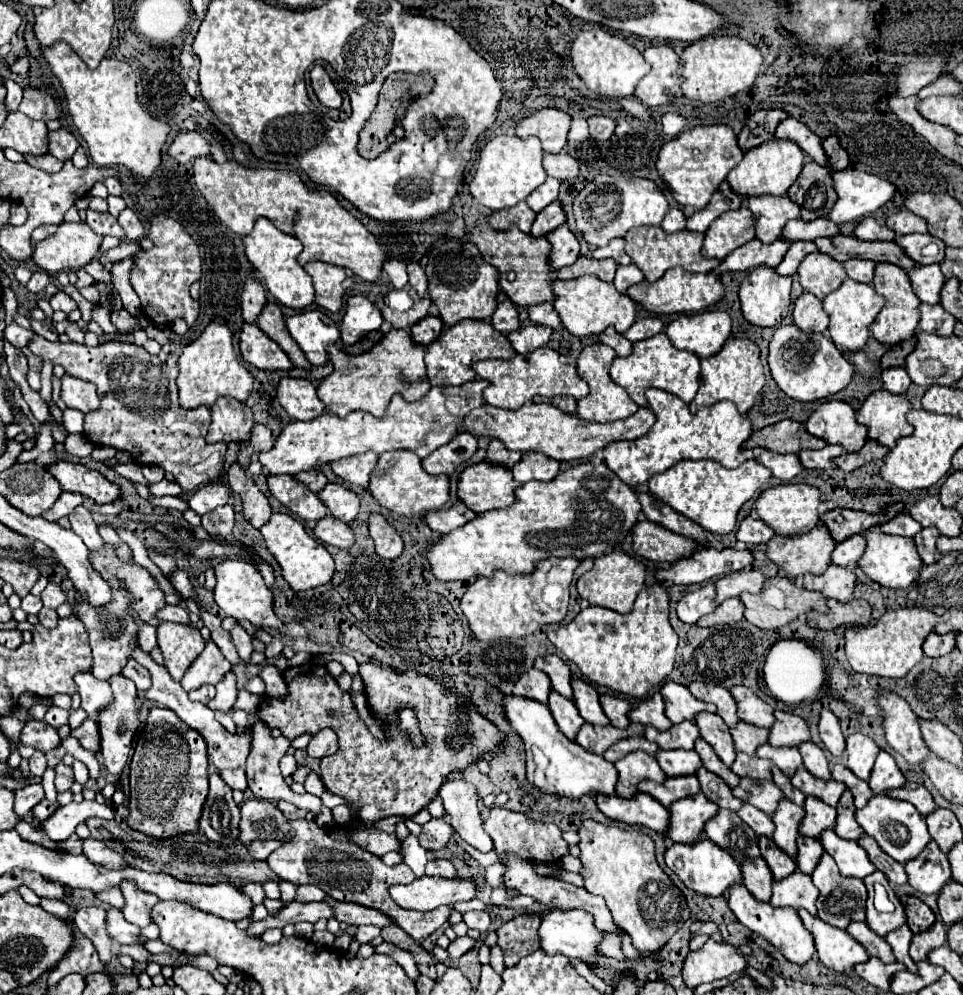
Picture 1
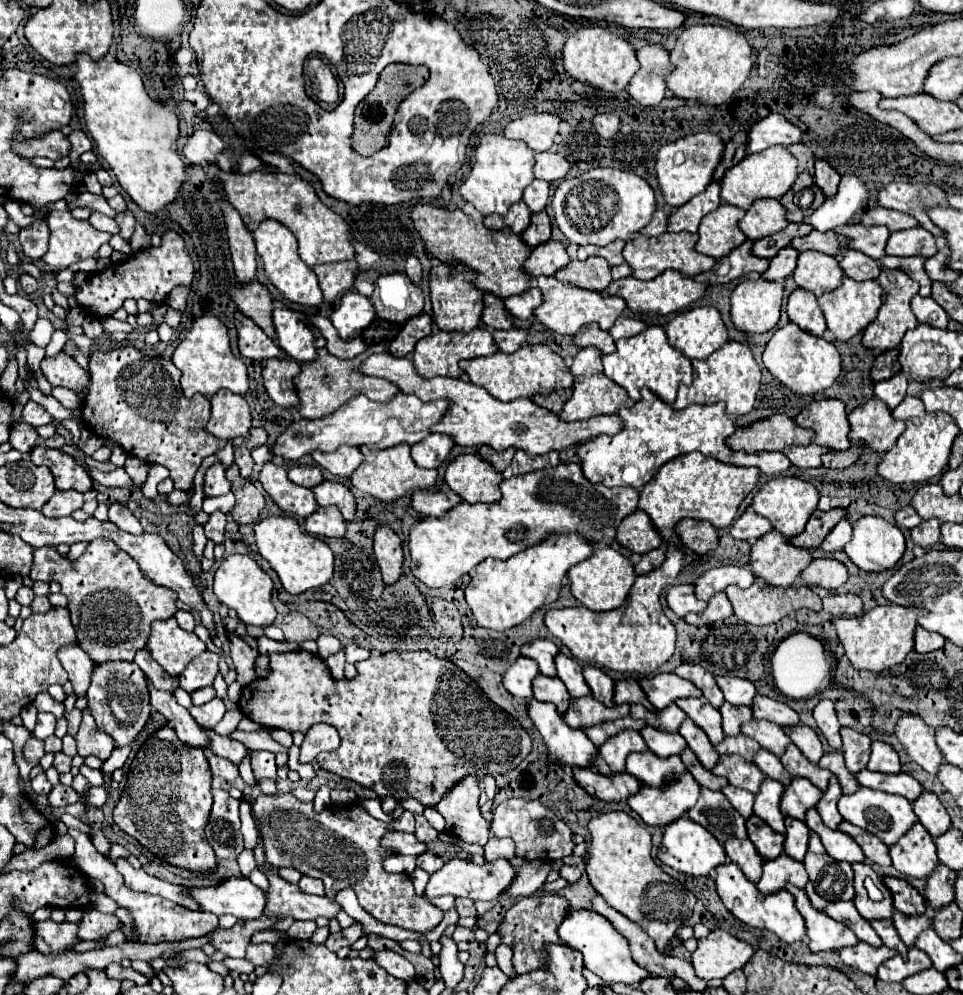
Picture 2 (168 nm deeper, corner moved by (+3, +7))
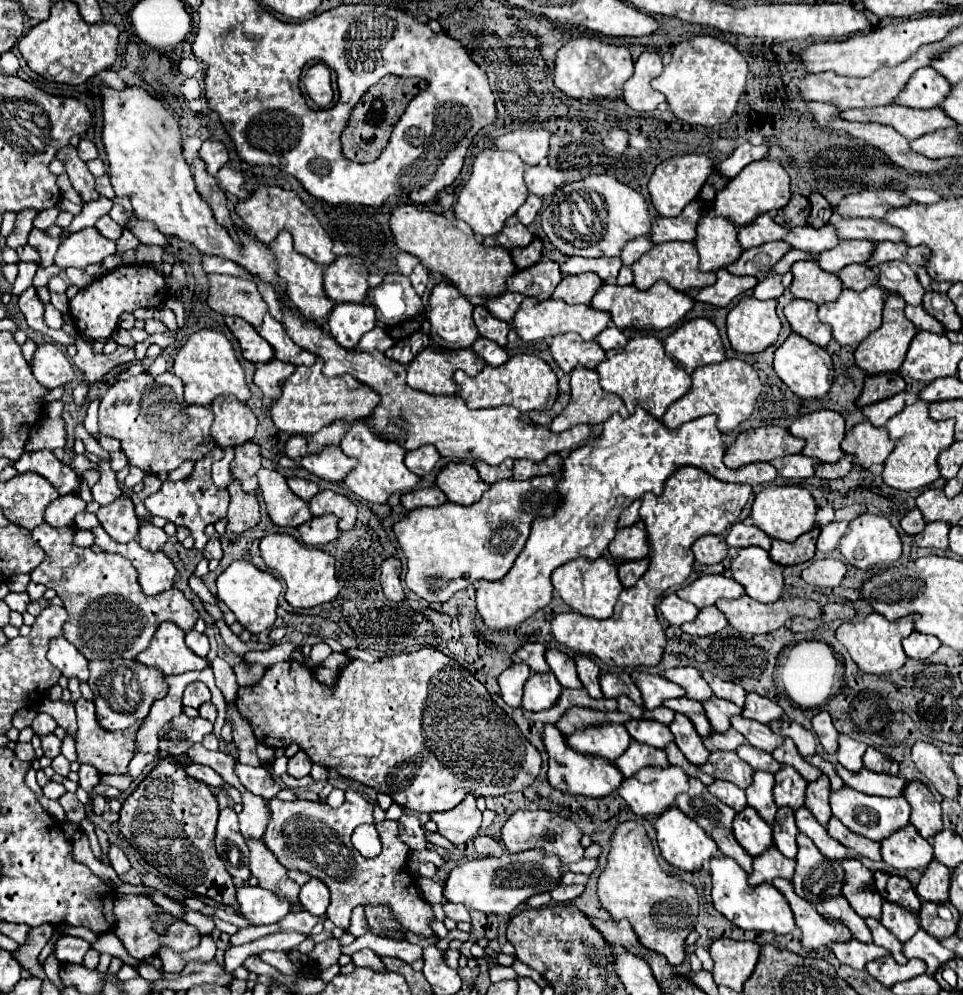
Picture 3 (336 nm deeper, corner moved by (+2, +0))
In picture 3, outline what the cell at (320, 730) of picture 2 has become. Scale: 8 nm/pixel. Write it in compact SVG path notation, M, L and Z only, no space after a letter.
M299 751L299 753L295 753L295 755L289 759L287 775L299 779L299 777L309 775L309 771L311 771L311 761L309 761L309 755L307 755L305 751Z

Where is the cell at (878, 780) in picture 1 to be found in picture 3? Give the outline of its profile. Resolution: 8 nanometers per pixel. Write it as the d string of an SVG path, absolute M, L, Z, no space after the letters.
M867 747L865 755L863 755L863 767L869 771L887 773L887 775L897 775L897 771L899 771L899 765L893 759L889 759L887 755L879 753L875 747Z

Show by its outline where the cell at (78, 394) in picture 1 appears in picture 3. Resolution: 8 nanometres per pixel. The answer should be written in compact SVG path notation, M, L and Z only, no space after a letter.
M53 343L37 345L31 361L31 369L35 379L47 389L55 389L73 381L73 367L65 357L63 347Z

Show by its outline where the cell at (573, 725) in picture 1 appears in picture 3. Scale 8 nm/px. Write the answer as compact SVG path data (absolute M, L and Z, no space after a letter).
M551 671L547 673L531 673L529 681L523 687L523 703L521 707L527 711L543 711L549 709L561 693L561 685Z

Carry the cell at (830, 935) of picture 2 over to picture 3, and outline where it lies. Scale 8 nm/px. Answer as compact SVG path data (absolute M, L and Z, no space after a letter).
M777 879L777 881L773 881L773 885L783 893L783 897L787 899L787 903L795 915L797 927L801 929L801 945L803 947L807 947L807 949L817 949L821 945L829 947L837 941L843 943L843 941L849 941L853 937L845 925L821 917L809 901L801 899L793 891L791 881Z

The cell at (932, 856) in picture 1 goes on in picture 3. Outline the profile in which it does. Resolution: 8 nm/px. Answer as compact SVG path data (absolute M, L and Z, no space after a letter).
M913 825L897 829L881 845L881 857L895 869L925 869L933 861L933 847L923 839Z

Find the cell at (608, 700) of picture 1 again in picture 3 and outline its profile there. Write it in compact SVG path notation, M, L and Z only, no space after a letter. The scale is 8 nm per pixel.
M577 655L575 665L577 665L577 675L579 675L579 681L583 683L583 687L591 693L593 699L599 699L603 695L601 687L599 687L599 667L585 655Z

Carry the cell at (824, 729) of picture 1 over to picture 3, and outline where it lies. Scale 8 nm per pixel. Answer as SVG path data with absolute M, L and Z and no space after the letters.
M821 711L821 713L817 713L813 717L813 729L815 729L823 749L827 753L837 753L837 737L839 737L839 733L835 731L831 715L827 711Z

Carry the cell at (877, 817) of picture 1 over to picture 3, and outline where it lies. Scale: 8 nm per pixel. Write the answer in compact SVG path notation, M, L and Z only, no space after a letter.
M843 787L843 789L831 793L829 803L831 803L833 815L845 827L849 827L853 833L859 833L859 835L869 837L873 841L881 841L909 823L909 803L903 797L891 797L891 799L885 797L883 799L883 797L871 797L865 793L857 793L849 787Z

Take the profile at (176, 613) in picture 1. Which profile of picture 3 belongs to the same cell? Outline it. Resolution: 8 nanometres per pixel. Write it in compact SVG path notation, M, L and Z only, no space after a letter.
M191 631L189 635L185 635L185 641L189 645L189 649L193 649L199 657L207 657L209 653L209 641L207 641L207 635L201 635L197 631Z

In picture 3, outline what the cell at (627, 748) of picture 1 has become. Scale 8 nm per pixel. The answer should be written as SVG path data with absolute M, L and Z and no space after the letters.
M573 707L565 713L565 717L561 717L555 725L559 731L563 733L573 733L577 729L585 729L589 725L599 725L599 723L627 723L631 717L629 713L621 713L621 711L613 711L613 713L603 713L597 709L581 709L581 707Z

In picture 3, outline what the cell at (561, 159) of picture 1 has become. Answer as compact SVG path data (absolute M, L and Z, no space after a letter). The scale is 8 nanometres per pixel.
M541 165L527 167L525 185L527 185L529 193L547 197L547 195L553 195L563 185L563 175L561 175L561 171L557 171L553 167L541 167Z

